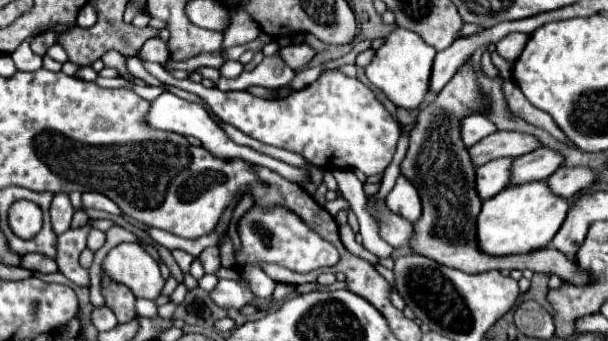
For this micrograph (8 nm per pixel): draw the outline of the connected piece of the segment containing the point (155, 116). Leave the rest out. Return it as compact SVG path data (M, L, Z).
M165 92L165 94L161 94L159 98L155 98L155 100L151 102L149 124L153 124L153 128L159 128L159 130L171 130L171 132L179 132L179 134L183 134L183 136L195 136L195 138L201 140L203 148L205 148L207 152L211 152L213 156L217 156L217 158L223 158L223 160L235 160L235 158L239 158L239 160L243 160L243 162L268 167L278 174L281 174L284 178L287 178L287 180L302 187L305 181L311 178L309 171L305 170L305 168L289 166L280 160L257 152L257 150L253 150L253 148L249 148L249 146L239 146L239 144L235 144L235 142L217 126L217 122L207 114L207 110L205 110L201 104L187 102L187 100L175 96L175 94L171 94L171 92Z

